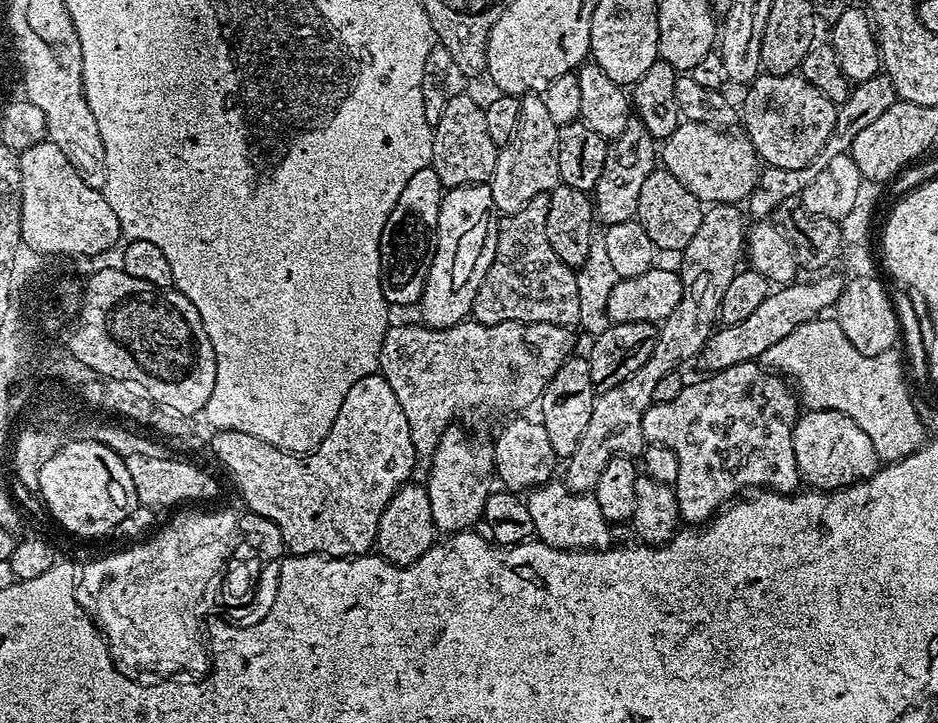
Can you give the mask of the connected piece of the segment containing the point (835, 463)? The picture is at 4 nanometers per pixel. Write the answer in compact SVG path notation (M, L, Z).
M825 408L805 411L797 419L794 426L794 458L803 483L816 490L835 490L855 484L871 476L878 464L874 442L866 438L862 426L846 414Z

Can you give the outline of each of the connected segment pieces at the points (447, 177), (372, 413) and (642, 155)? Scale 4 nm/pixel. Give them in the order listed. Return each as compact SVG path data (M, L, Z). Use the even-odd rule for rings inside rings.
M471 94L455 96L446 102L442 118L432 129L432 162L445 189L461 188L467 184L488 184L494 174L498 145L486 130L486 114Z
M379 374L358 378L358 382L350 386L350 394L346 394L342 402L342 410L338 410L338 418L334 418L334 426L330 426L330 434L326 434L326 438L313 452L307 454L283 452L280 448L270 446L270 442L262 442L262 438L254 438L254 434L242 434L238 430L216 432L210 440L210 452L213 457L217 456L228 467L228 472L232 475L241 498L244 499L243 507L254 514L262 514L262 518L270 518L270 522L274 522L278 530L282 530L285 549L293 556L318 555L351 558L371 553L376 543L378 518L382 518L382 510L386 510L390 498L394 498L396 491L413 479L412 471L418 463L416 447L410 438L410 422L406 422L406 413L403 412L402 405L398 403L398 398L394 398L394 390L390 390L390 382L386 382L386 378Z
M629 120L626 130L622 130L622 134L618 134L618 138L609 143L606 166L602 166L602 178L598 178L594 189L595 215L599 219L601 216L605 225L633 219L638 206L638 194L642 194L642 186L657 164L657 141L652 139L646 126L642 126L639 120Z

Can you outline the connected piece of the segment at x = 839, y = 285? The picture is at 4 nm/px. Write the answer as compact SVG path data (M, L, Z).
M823 276L812 278L809 284L793 282L777 287L769 291L767 298L758 305L758 310L754 310L754 314L750 314L750 318L742 318L742 322L737 324L717 327L704 343L704 349L698 357L698 363L705 368L703 371L711 374L726 370L730 366L738 366L747 360L759 361L764 352L770 350L770 346L774 346L774 342L782 342L782 338L798 330L798 326L823 317L827 313L824 311L827 308L829 311L840 299L846 283L845 277Z

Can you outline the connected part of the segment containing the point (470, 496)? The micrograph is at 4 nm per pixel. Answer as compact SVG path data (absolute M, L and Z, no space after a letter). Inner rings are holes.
M463 427L447 428L432 451L428 468L426 487L430 498L430 514L436 524L437 533L451 534L462 532L473 527L472 524L481 519L486 506L486 498L494 488L494 461L492 448L479 444L476 440L468 440Z

